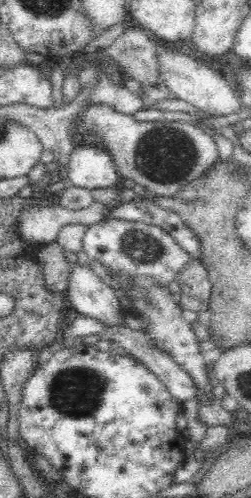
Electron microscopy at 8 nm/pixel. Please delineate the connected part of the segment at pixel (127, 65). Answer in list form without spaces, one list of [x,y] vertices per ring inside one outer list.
[[[132,23],[111,46],[103,51],[117,62],[121,74],[131,76],[140,84],[157,84],[161,77],[157,58],[157,40]]]

